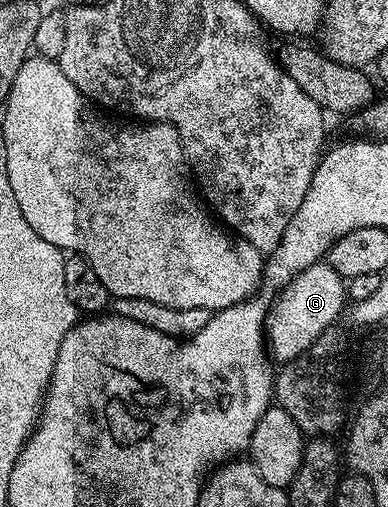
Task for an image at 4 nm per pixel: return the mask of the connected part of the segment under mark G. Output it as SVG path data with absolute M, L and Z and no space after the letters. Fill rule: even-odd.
M327 263L306 267L287 287L281 289L269 308L266 322L266 349L271 360L287 363L311 347L325 329L333 328L346 309L346 281Z

